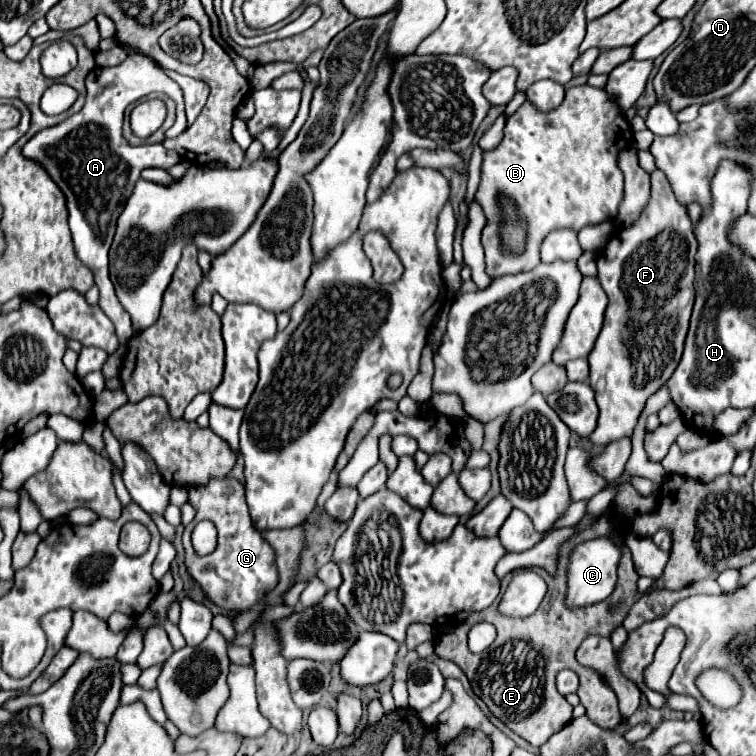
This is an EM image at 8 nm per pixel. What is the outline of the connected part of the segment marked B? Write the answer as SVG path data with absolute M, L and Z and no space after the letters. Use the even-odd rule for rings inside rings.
M588 84L574 86L566 92L564 102L544 114L538 112L530 102L524 102L514 116L506 120L504 140L496 150L486 152L482 160L482 180L476 192L476 200L486 212L486 224L481 233L481 243L486 252L486 272L490 278L504 274L528 272L540 264L540 244L544 236L558 228L580 230L588 224L600 224L616 218L620 200L624 200L624 176L616 166L616 156L620 150L632 144L632 128L618 110L618 104L602 88L592 88ZM501 196L514 202L518 218L526 224L526 244L520 255L508 254L501 247L502 210L499 206Z

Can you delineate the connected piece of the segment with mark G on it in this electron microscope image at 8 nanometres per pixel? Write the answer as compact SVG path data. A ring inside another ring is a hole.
M212 478L204 486L188 486L186 490L188 504L196 508L194 520L184 528L182 534L186 570L200 584L204 596L212 604L228 612L246 612L278 584L276 550L262 538L260 532L256 532L248 514L244 486L236 478ZM202 520L210 520L218 528L218 546L208 556L198 556L190 542L192 528Z

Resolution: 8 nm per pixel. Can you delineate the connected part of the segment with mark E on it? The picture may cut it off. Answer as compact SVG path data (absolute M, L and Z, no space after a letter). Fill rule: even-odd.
M598 518L594 524L572 534L572 538L568 538L566 544L562 544L560 558L558 558L560 572L556 572L552 576L544 568L532 566L532 570L536 574L540 574L548 584L548 592L546 592L540 608L532 616L526 616L526 618L500 616L498 598L496 598L488 608L470 614L466 618L466 622L460 624L452 634L440 634L440 638L436 640L436 656L458 664L462 668L462 672L468 676L474 694L490 708L490 712L498 720L502 720L510 730L514 730L518 736L522 736L526 742L530 742L532 746L544 744L554 732L562 730L572 718L580 717L574 716L578 706L582 706L582 715L586 713L592 722L600 724L602 728L614 729L621 723L618 700L613 690L596 672L580 666L576 662L574 654L586 636L590 636L590 634L610 636L612 630L618 628L622 624L622 620L626 618L634 598L638 596L636 588L628 588L628 586L636 586L636 580L638 580L638 574L632 568L630 554L622 556L622 562L618 568L618 582L616 582L612 596L608 596L608 600L602 600L600 604L578 608L578 610L570 610L562 602L564 590L566 590L566 584L564 584L566 582L564 580L566 564L564 562L566 562L568 550L582 540L590 540L596 536L608 536L608 534L612 534L612 522ZM626 588L628 588L628 592L626 592ZM608 606L614 606L614 610L610 610ZM476 622L490 622L498 630L498 636L492 642L492 646L480 654L472 654L466 644L468 630ZM564 668L574 670L580 678L578 698L582 705L579 704L574 709L556 690L556 684L554 684L556 672L564 670Z

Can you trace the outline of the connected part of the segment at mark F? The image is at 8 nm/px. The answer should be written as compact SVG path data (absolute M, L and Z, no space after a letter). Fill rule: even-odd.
M654 170L652 196L640 220L610 238L598 256L598 280L610 302L602 332L588 354L590 386L600 408L598 426L588 436L592 444L632 438L646 400L676 370L694 304L696 248L686 206L676 200L664 172Z

